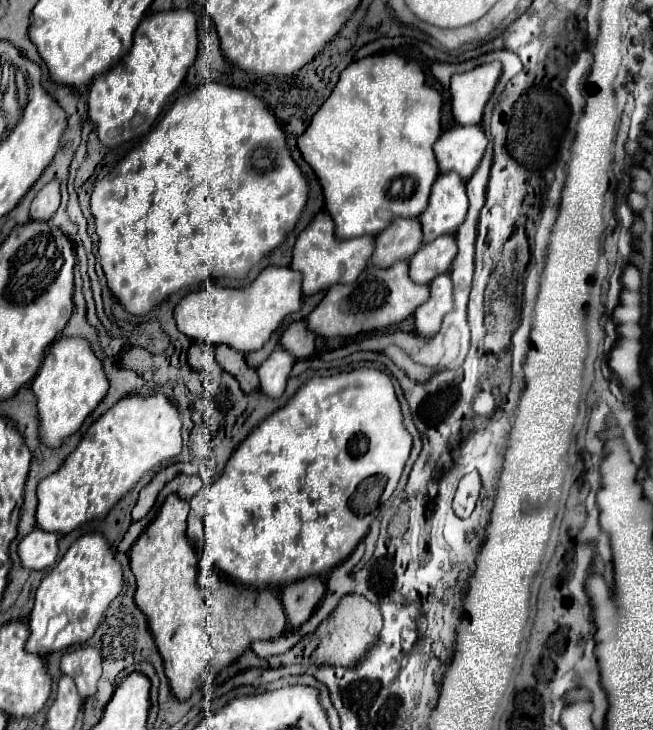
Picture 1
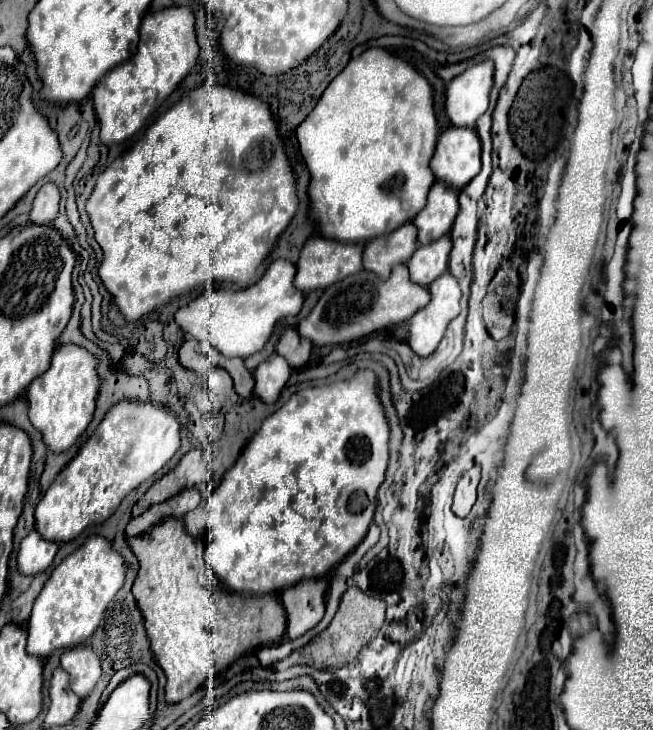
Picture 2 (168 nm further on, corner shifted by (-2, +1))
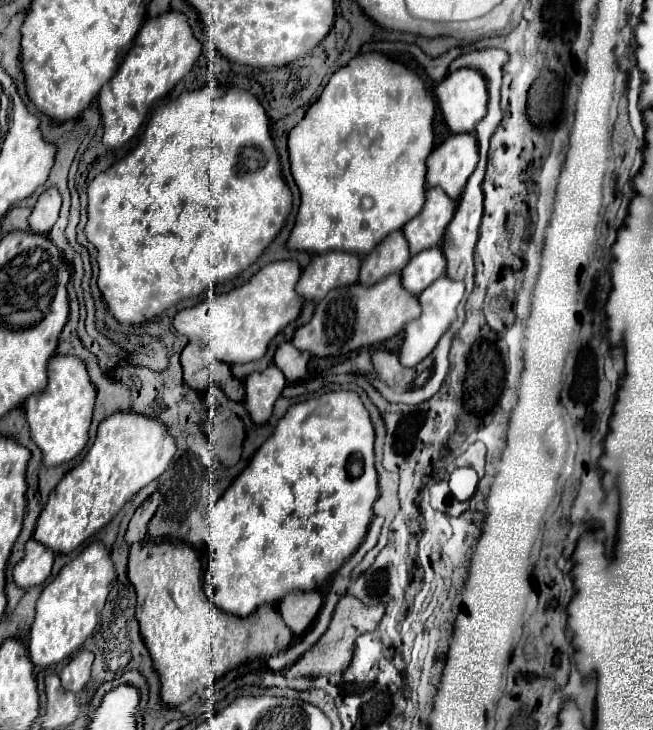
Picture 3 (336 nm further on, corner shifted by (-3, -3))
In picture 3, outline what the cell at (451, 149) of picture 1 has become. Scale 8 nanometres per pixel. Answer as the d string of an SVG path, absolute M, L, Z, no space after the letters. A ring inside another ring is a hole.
M453 134L427 158L427 186L439 186L451 200L457 200L477 162L479 152L475 136Z

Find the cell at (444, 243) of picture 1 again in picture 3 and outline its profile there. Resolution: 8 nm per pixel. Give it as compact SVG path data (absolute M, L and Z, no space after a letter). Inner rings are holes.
M427 248L417 256L411 256L407 268L401 272L401 284L407 292L419 294L427 284L435 282L439 276L445 274L445 256L441 248Z

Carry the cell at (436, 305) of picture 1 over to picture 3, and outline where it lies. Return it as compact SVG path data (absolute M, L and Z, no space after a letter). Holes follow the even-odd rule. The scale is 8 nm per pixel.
M441 276L439 280L429 284L419 294L419 304L423 308L423 314L405 326L405 340L399 350L399 360L405 368L417 366L425 356L431 354L431 350L437 346L439 338L445 334L449 324L455 320L455 308L459 304L459 300L463 298L463 294L465 294L465 284L459 280L451 280L447 276Z

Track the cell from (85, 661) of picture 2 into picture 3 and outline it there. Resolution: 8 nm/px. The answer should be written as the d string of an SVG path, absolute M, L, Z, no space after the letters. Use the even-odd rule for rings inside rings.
M83 650L71 658L71 662L61 670L61 682L63 688L71 692L81 692L91 676L91 664L93 664L93 652Z

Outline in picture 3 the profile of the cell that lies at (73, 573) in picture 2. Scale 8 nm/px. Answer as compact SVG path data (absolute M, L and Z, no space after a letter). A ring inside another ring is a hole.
M93 542L75 560L65 564L57 578L45 586L37 600L37 614L29 632L29 656L35 666L45 668L57 664L83 646L97 626L113 576L115 570L107 548L101 542Z

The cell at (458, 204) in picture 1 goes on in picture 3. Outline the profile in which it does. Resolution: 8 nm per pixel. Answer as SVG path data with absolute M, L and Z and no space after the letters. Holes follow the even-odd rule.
M427 188L427 202L419 216L411 218L403 226L405 240L411 254L419 254L423 248L439 246L445 234L445 228L453 220L455 202L445 196L441 188Z

